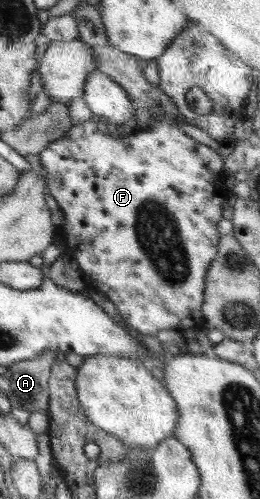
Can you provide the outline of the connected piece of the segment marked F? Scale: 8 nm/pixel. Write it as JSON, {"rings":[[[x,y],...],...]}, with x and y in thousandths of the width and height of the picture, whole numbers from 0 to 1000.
{"rings":[[[581,214],[592,244],[562,259],[535,259],[496,275],[438,277],[435,271],[400,269],[373,255],[373,246],[350,236],[304,251],[277,255],[227,281],[208,281],[188,293],[154,305],[154,329],[169,341],[177,371],[196,393],[250,429],[250,449],[238,451],[250,465],[242,483],[254,505],[285,513],[300,535],[338,567],[342,579],[396,585],[442,611],[465,637],[481,641],[485,657],[535,675],[581,679],[612,663],[665,659],[712,663],[723,657],[758,659],[758,651],[785,647],[777,615],[788,585],[788,555],[812,525],[838,507],[846,469],[835,463],[835,445],[854,439],[865,423],[869,397],[877,395],[873,373],[862,369],[862,321],[835,303],[796,295],[750,279],[727,275],[692,253],[700,238],[658,226],[635,226],[612,214]]]}

